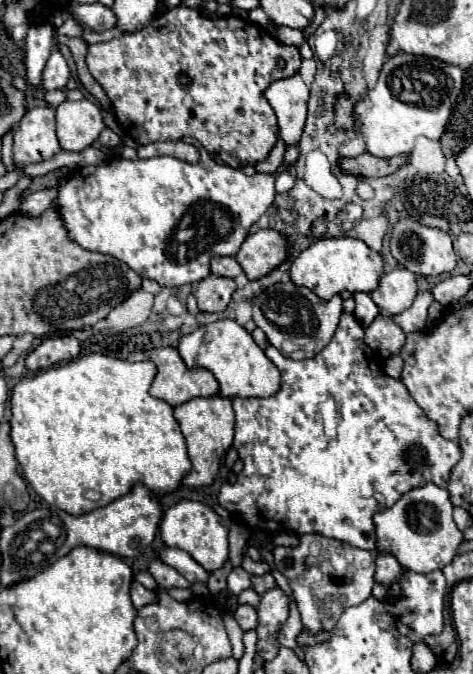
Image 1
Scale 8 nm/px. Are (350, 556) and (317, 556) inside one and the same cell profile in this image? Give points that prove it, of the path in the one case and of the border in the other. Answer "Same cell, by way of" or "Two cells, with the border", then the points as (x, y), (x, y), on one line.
Same cell, by way of (334, 550)

